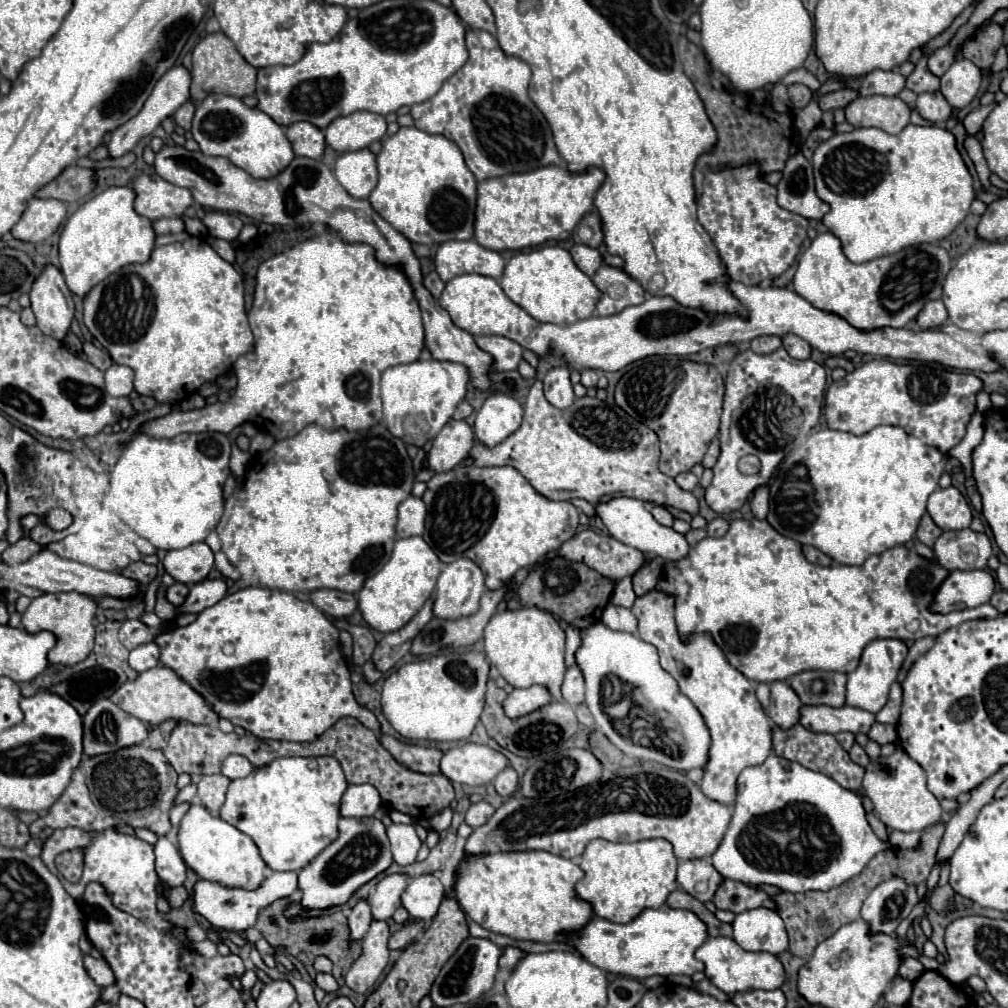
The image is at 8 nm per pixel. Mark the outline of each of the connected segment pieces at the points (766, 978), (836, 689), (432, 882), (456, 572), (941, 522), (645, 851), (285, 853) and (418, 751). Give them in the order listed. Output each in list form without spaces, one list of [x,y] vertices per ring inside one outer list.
[[[709,938],[701,948],[697,948],[695,958],[705,964],[705,976],[711,984],[715,984],[725,994],[745,992],[745,990],[775,990],[783,984],[785,972],[777,956],[767,952],[747,952],[733,938]]]
[[[799,672],[791,678],[791,688],[803,704],[827,704],[841,708],[845,704],[847,676],[841,672]]]
[[[423,874],[409,880],[401,898],[401,906],[409,912],[413,920],[429,922],[437,914],[437,908],[443,902],[443,898],[443,884],[435,876]]]
[[[459,558],[443,568],[433,594],[433,616],[455,620],[475,614],[485,590],[485,576],[475,562]]]
[[[953,486],[935,490],[927,500],[927,512],[941,530],[969,528],[973,514],[969,500]]]
[[[663,838],[631,844],[593,840],[587,844],[579,866],[585,876],[575,884],[577,898],[591,904],[593,916],[617,924],[631,922],[647,908],[661,908],[667,896],[677,888],[677,858],[673,854],[673,846]]]
[[[331,756],[319,758],[277,758],[269,766],[255,768],[247,778],[233,780],[227,790],[227,800],[221,808],[221,818],[253,838],[261,858],[271,870],[301,870],[325,846],[337,838],[339,800],[347,790],[347,780],[339,762]]]
[[[379,734],[379,742],[405,768],[415,770],[415,772],[423,772],[423,774],[437,774],[439,772],[439,760],[443,756],[441,750],[417,746],[417,744],[405,744],[405,742],[401,742],[393,736],[387,736],[387,734]]]

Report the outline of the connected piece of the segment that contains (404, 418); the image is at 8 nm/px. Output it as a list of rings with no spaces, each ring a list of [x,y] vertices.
[[[417,360],[387,368],[381,376],[381,398],[387,430],[391,430],[391,434],[401,438],[405,444],[413,444],[417,448],[425,446],[451,420],[457,404],[465,400],[467,384],[469,370],[457,362]]]

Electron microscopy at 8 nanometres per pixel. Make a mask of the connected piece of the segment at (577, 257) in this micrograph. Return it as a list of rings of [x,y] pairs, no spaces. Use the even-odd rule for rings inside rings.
[[[575,244],[575,246],[571,246],[569,252],[571,252],[577,268],[583,270],[587,276],[593,276],[603,264],[603,256],[599,254],[597,248],[591,248],[585,244]]]

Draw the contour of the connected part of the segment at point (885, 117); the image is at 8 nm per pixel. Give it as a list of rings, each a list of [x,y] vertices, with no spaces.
[[[867,96],[855,98],[847,108],[847,122],[855,128],[881,128],[887,134],[899,134],[909,124],[909,106],[893,96]]]

